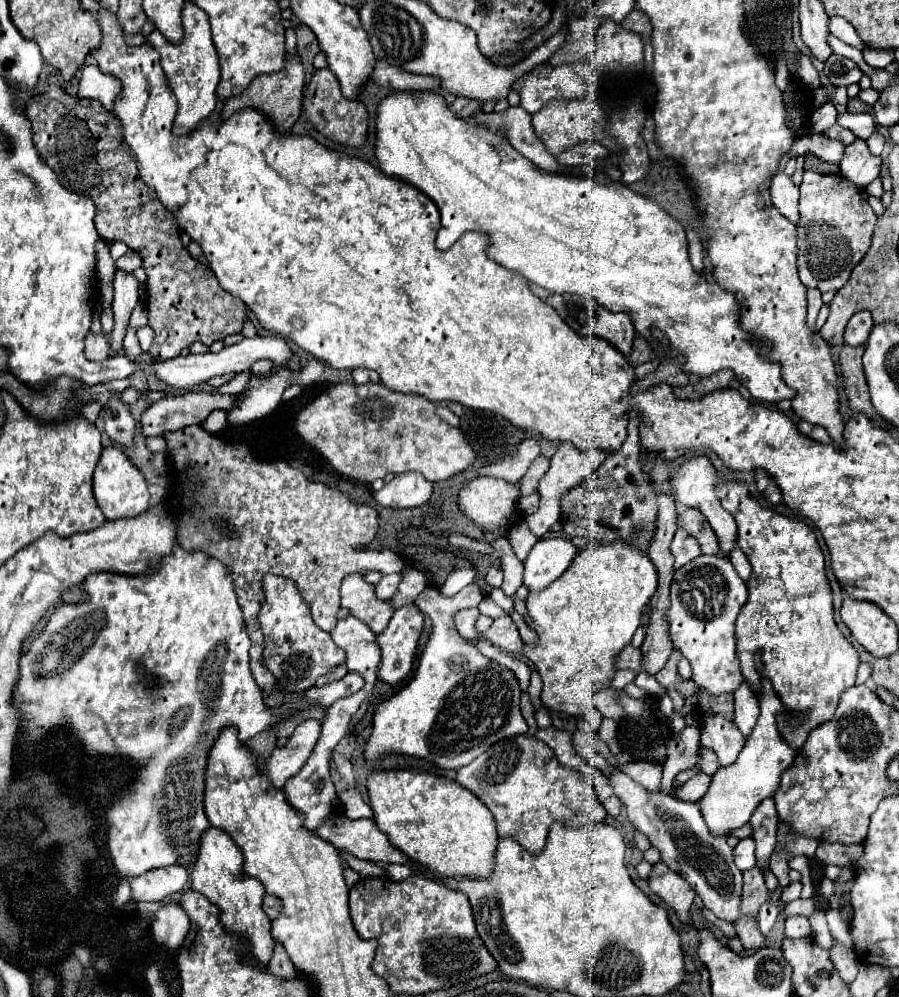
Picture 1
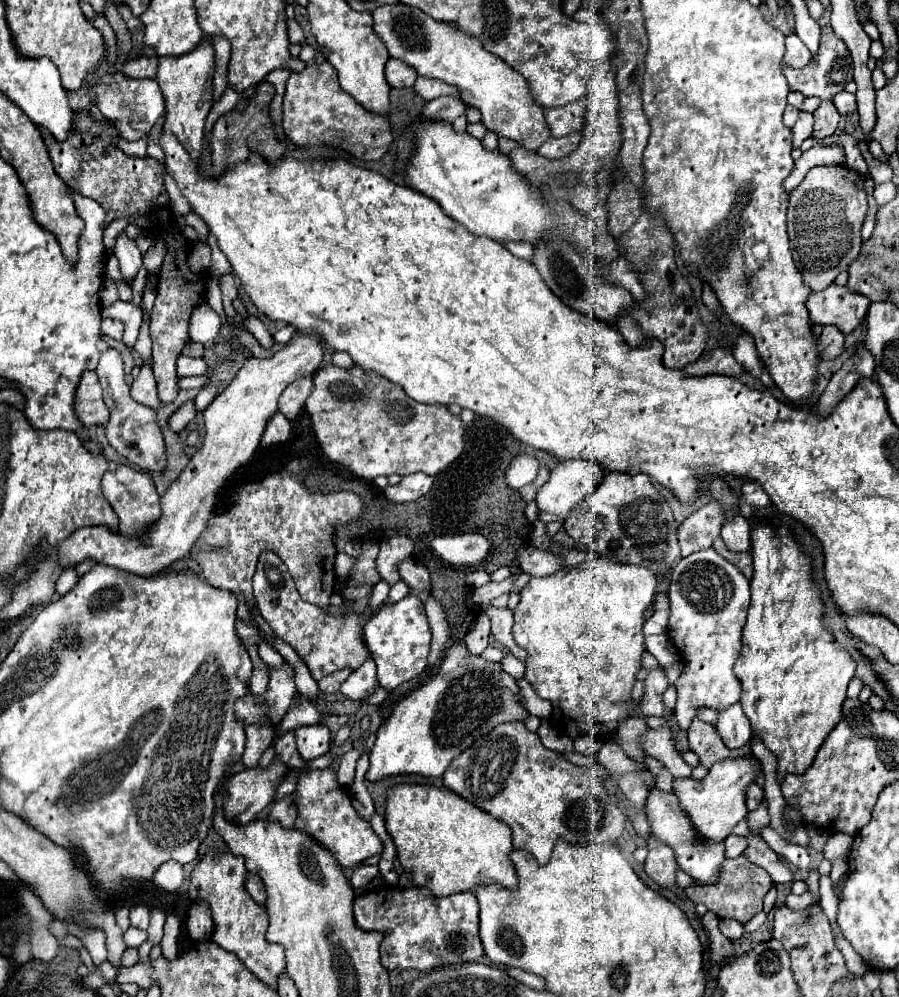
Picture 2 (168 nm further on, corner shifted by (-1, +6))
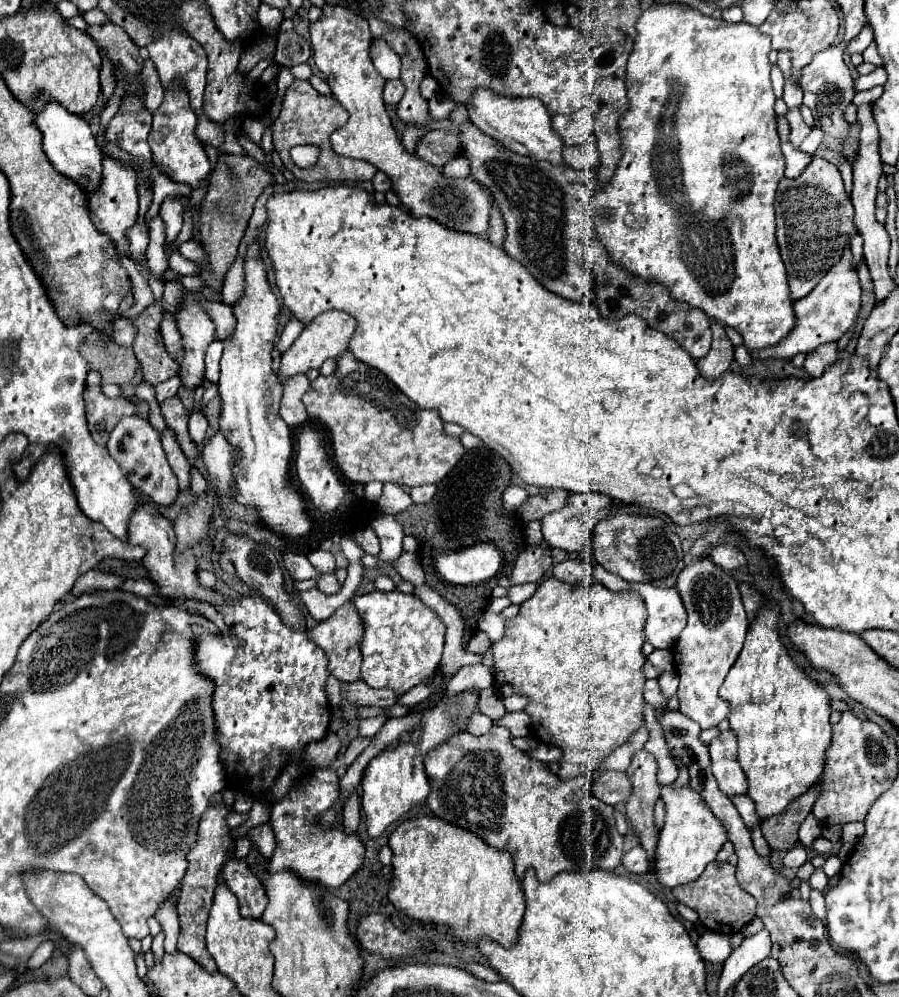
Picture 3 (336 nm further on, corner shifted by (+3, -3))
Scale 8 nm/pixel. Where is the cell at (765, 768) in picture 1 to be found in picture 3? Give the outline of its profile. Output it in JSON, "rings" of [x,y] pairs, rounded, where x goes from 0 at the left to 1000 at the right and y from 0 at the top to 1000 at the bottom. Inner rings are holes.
{"rings":[[[735,789],[735,801],[740,803],[740,825],[733,831],[724,874],[735,888],[749,892],[753,888],[773,884],[786,866],[795,864],[804,844],[809,844],[809,836],[804,825],[793,819],[793,815],[782,807],[782,803],[778,803],[778,797],[769,789]]]}

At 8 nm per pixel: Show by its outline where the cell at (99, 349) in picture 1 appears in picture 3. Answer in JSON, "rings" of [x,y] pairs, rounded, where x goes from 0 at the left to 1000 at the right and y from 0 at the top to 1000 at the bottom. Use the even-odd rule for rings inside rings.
{"rings":[[[137,418],[132,422],[132,426],[126,430],[119,450],[123,454],[123,458],[132,464],[132,468],[137,470],[137,474],[141,476],[141,480],[148,484],[148,488],[152,488],[155,492],[159,492],[164,498],[168,498],[175,507],[184,507],[188,509],[197,494],[197,478],[190,472],[186,458],[181,454],[179,448],[179,440],[177,434],[168,428],[166,422],[161,422],[159,418]]]}

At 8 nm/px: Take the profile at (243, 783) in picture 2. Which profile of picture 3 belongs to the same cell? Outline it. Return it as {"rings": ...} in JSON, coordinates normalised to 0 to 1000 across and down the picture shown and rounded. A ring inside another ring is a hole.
{"rings":[[[241,805],[226,815],[224,825],[221,825],[221,834],[219,834],[219,844],[212,848],[212,852],[208,856],[210,870],[208,870],[206,880],[201,884],[199,904],[197,904],[197,916],[199,916],[199,928],[201,928],[197,954],[210,958],[215,964],[219,964],[232,976],[239,976],[241,968],[228,950],[228,928],[230,928],[232,912],[237,908],[244,868],[248,868],[248,864],[253,864],[253,852],[257,850],[257,844],[253,844],[255,829],[250,827],[250,819],[255,813],[259,813],[259,811],[253,811],[248,805]]]}

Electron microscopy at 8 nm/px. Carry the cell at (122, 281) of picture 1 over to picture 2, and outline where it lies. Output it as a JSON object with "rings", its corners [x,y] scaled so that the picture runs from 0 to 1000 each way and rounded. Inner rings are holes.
{"rings":[[[135,235],[135,239],[130,241],[130,245],[126,249],[126,255],[132,261],[132,271],[137,275],[137,281],[141,285],[146,285],[157,269],[157,253],[155,253],[150,241]]]}

